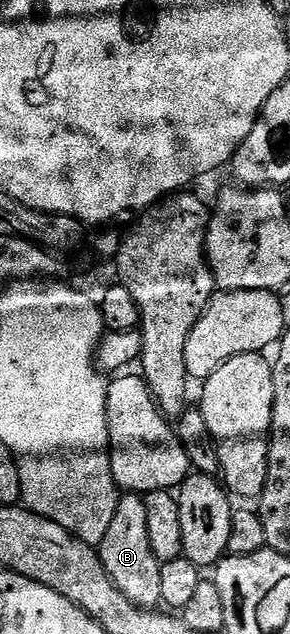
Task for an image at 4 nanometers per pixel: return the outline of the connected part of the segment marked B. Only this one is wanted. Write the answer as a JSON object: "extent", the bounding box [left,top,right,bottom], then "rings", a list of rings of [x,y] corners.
{"extent":[97,493,163,609],"rings":[[[127,493],[113,513],[113,522],[109,524],[109,533],[97,544],[99,560],[105,565],[105,573],[133,605],[144,609],[155,609],[163,602],[161,597],[161,569],[163,564],[153,557],[153,548],[149,546],[149,520],[145,518],[143,496],[138,493]]]}

